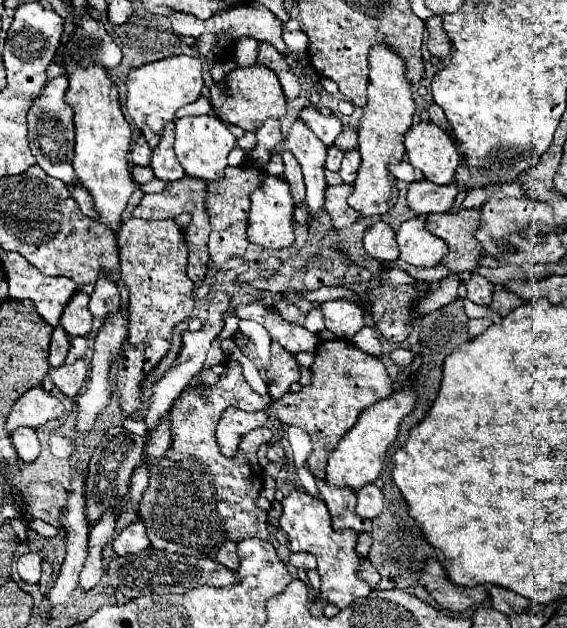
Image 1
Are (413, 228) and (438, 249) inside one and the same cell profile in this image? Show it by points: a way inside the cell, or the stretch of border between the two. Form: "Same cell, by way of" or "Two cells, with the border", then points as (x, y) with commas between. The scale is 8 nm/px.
Same cell, by way of (422, 244)

